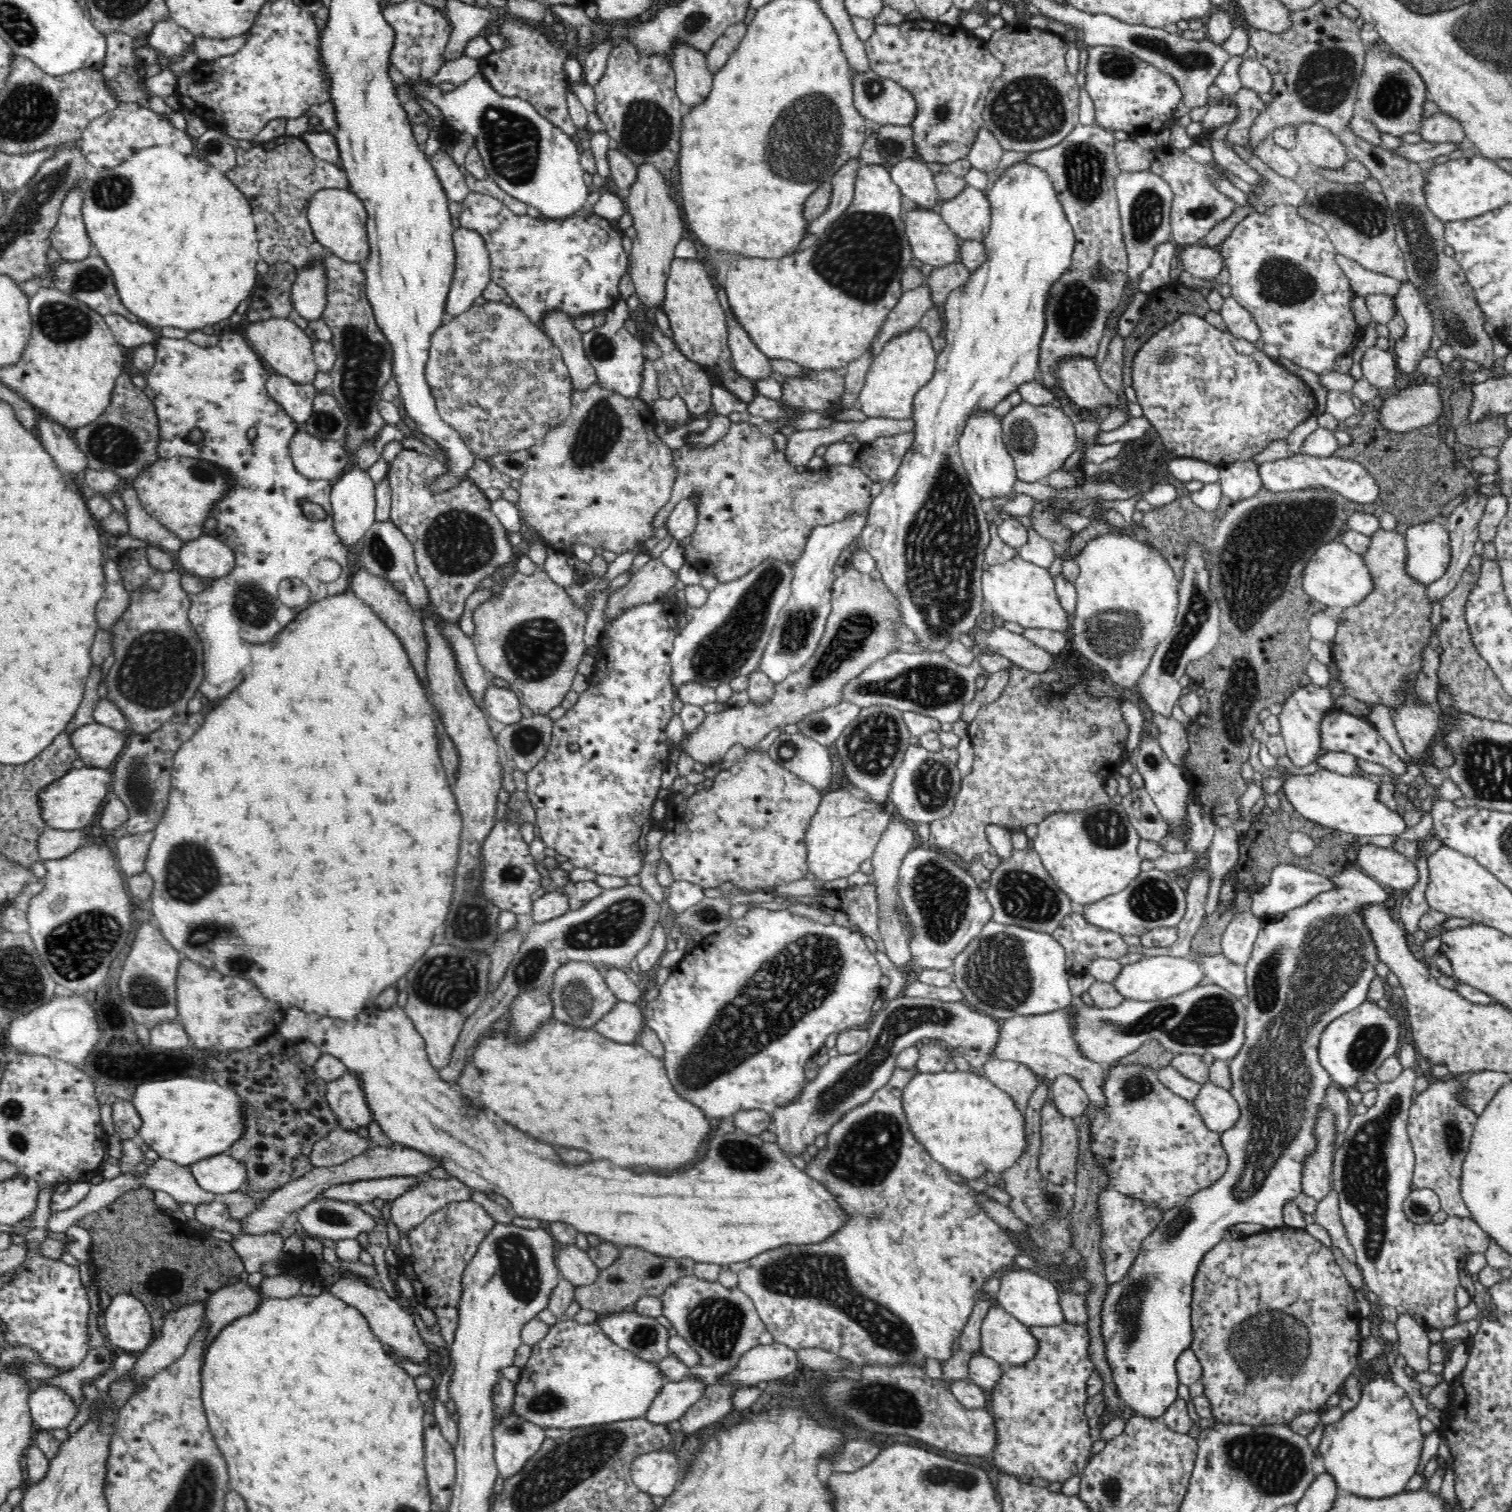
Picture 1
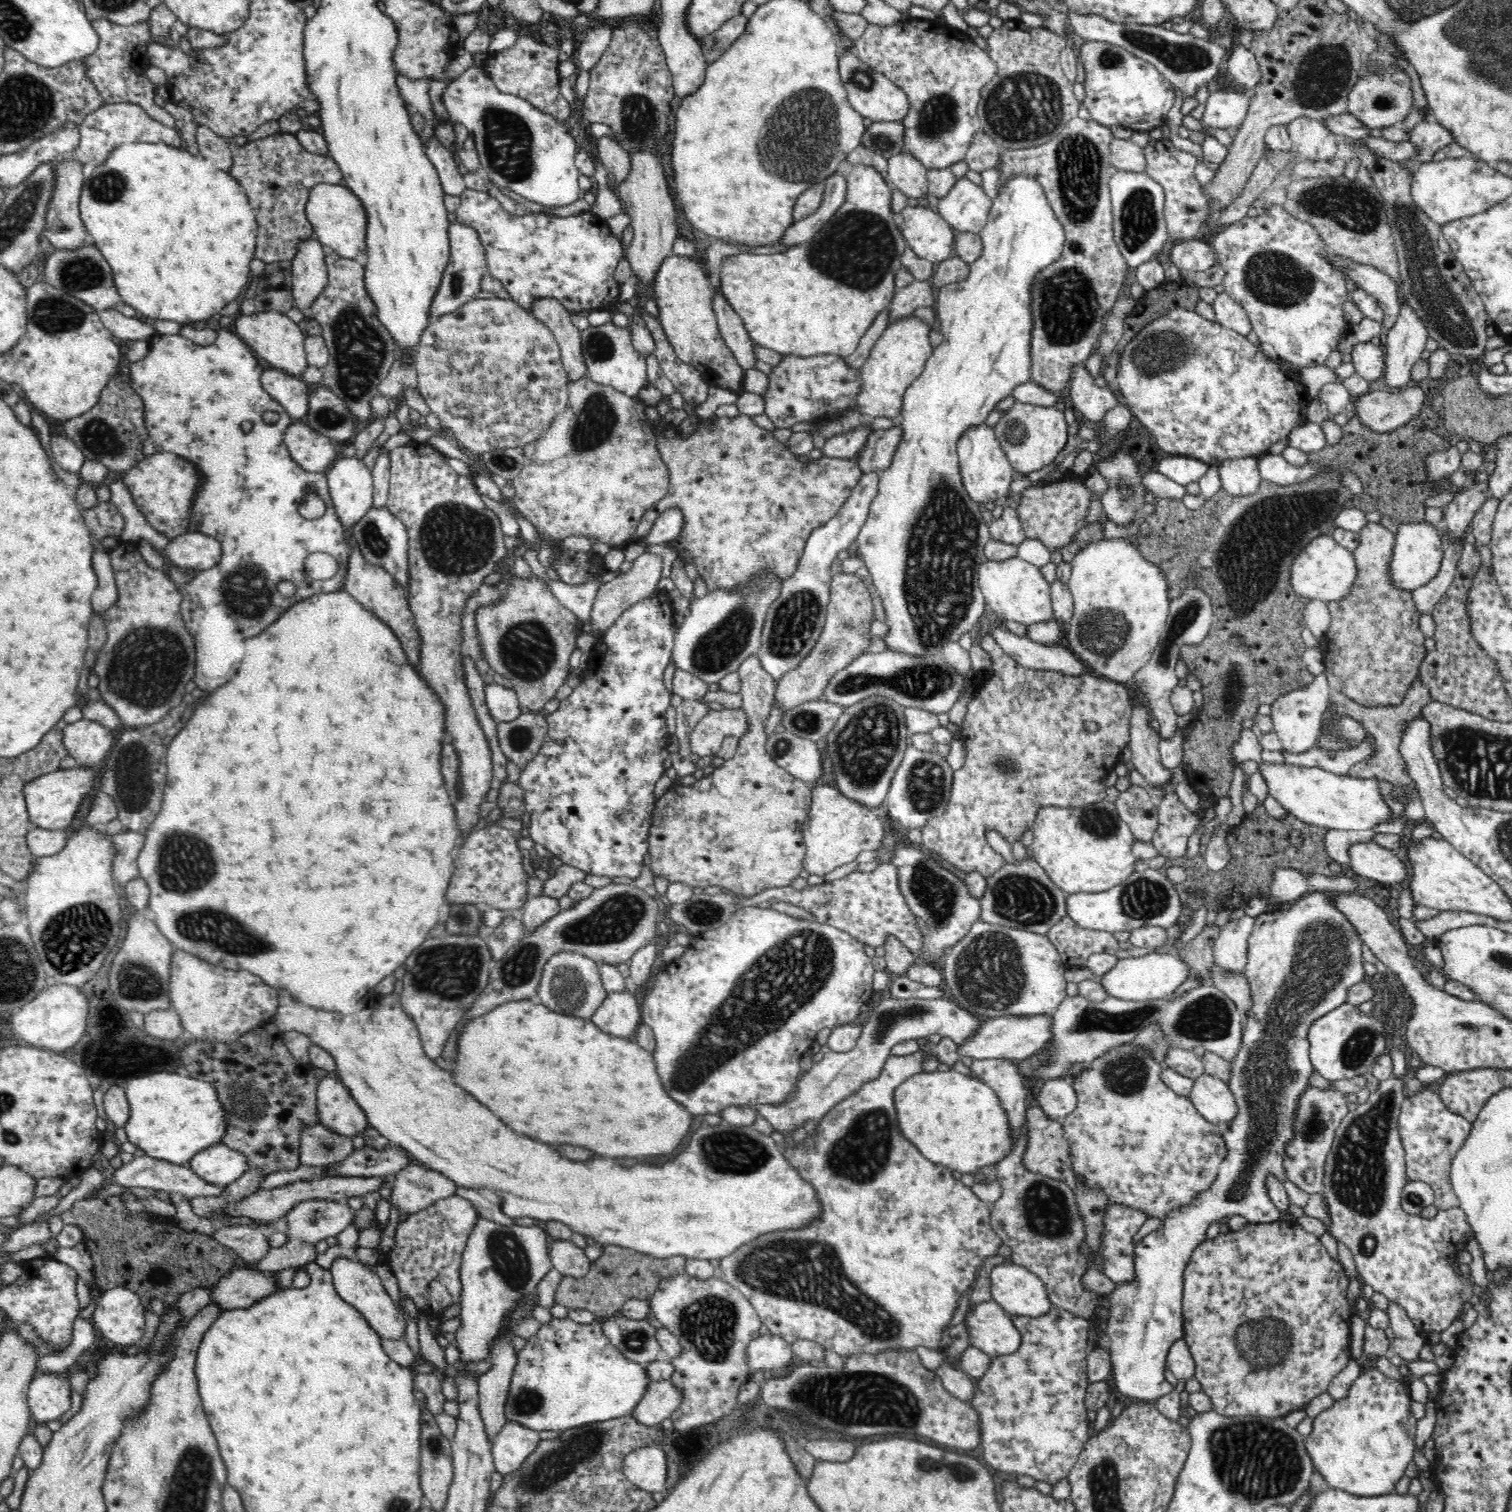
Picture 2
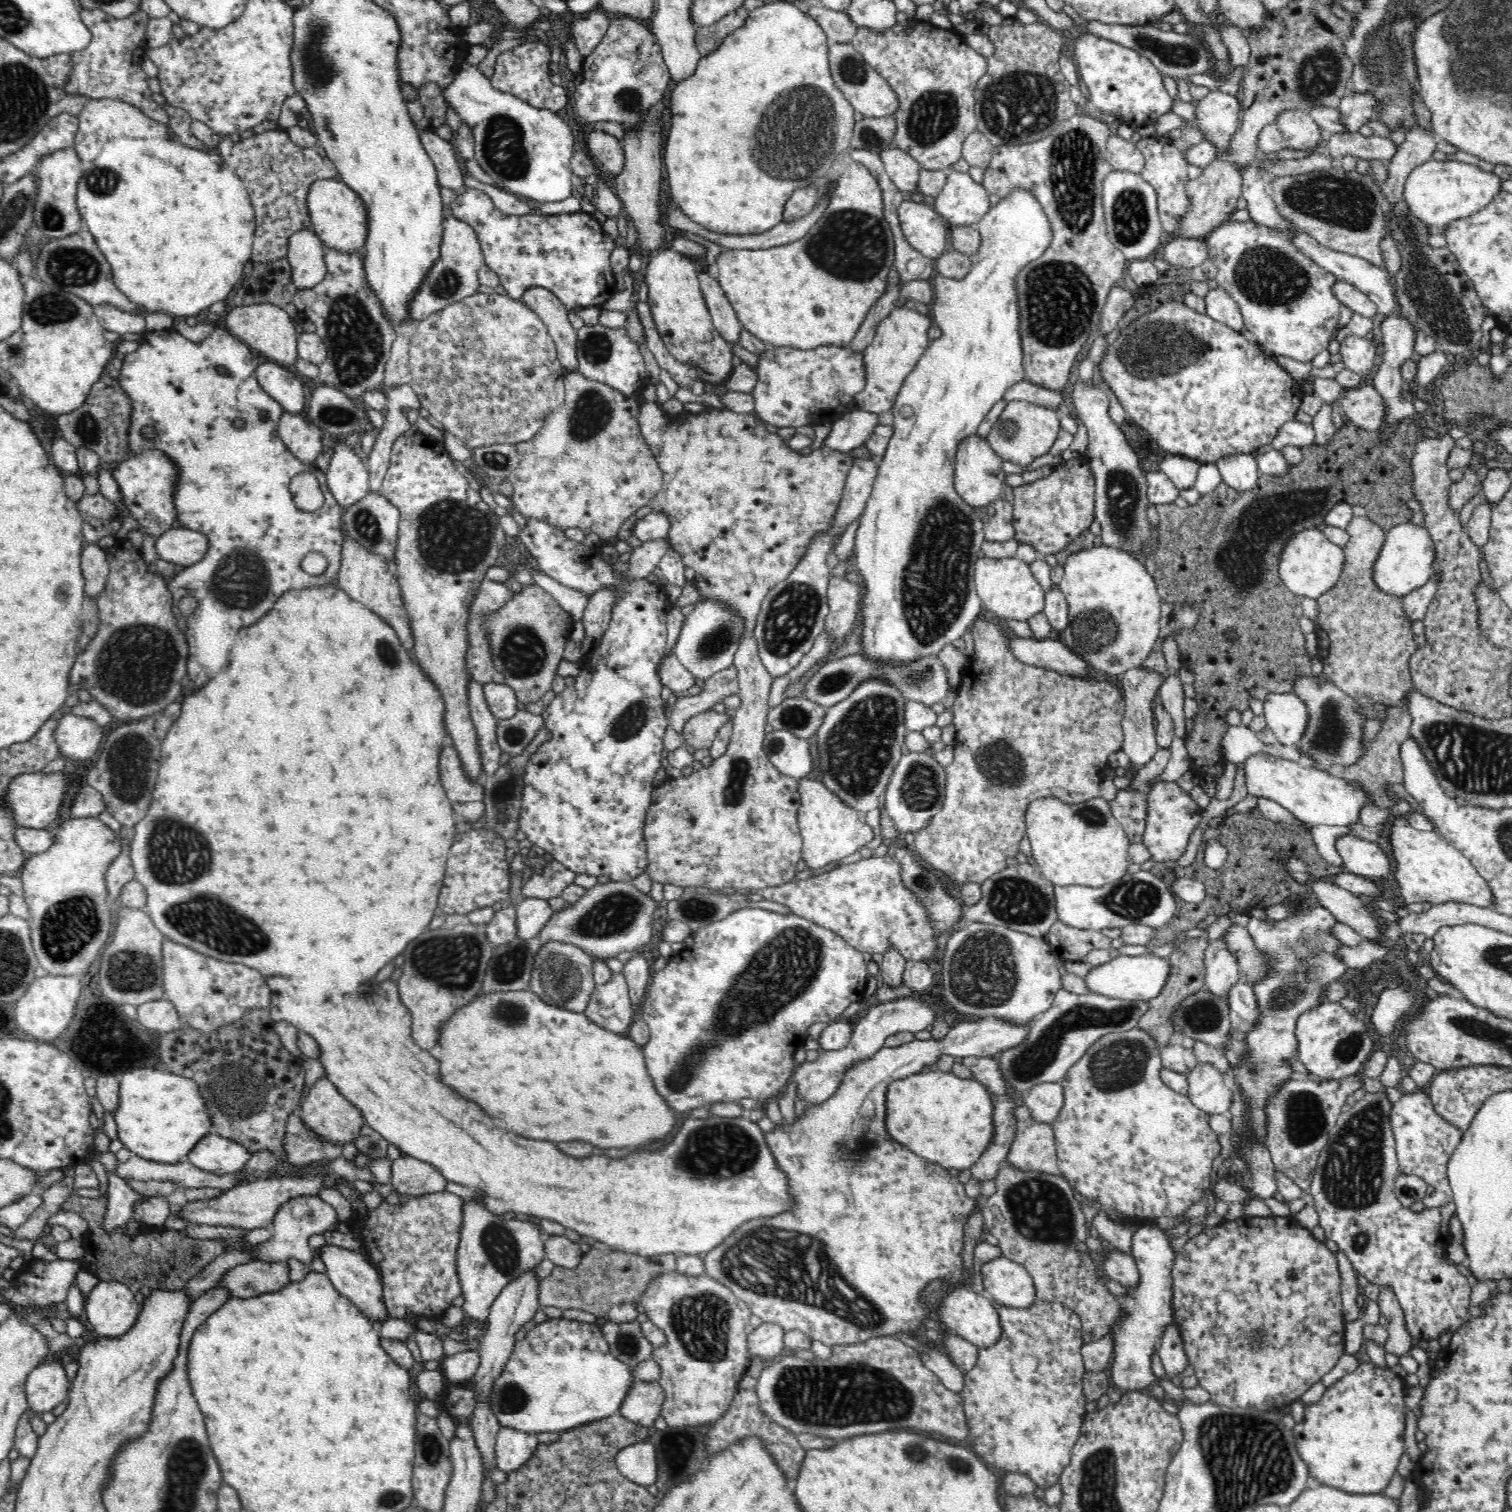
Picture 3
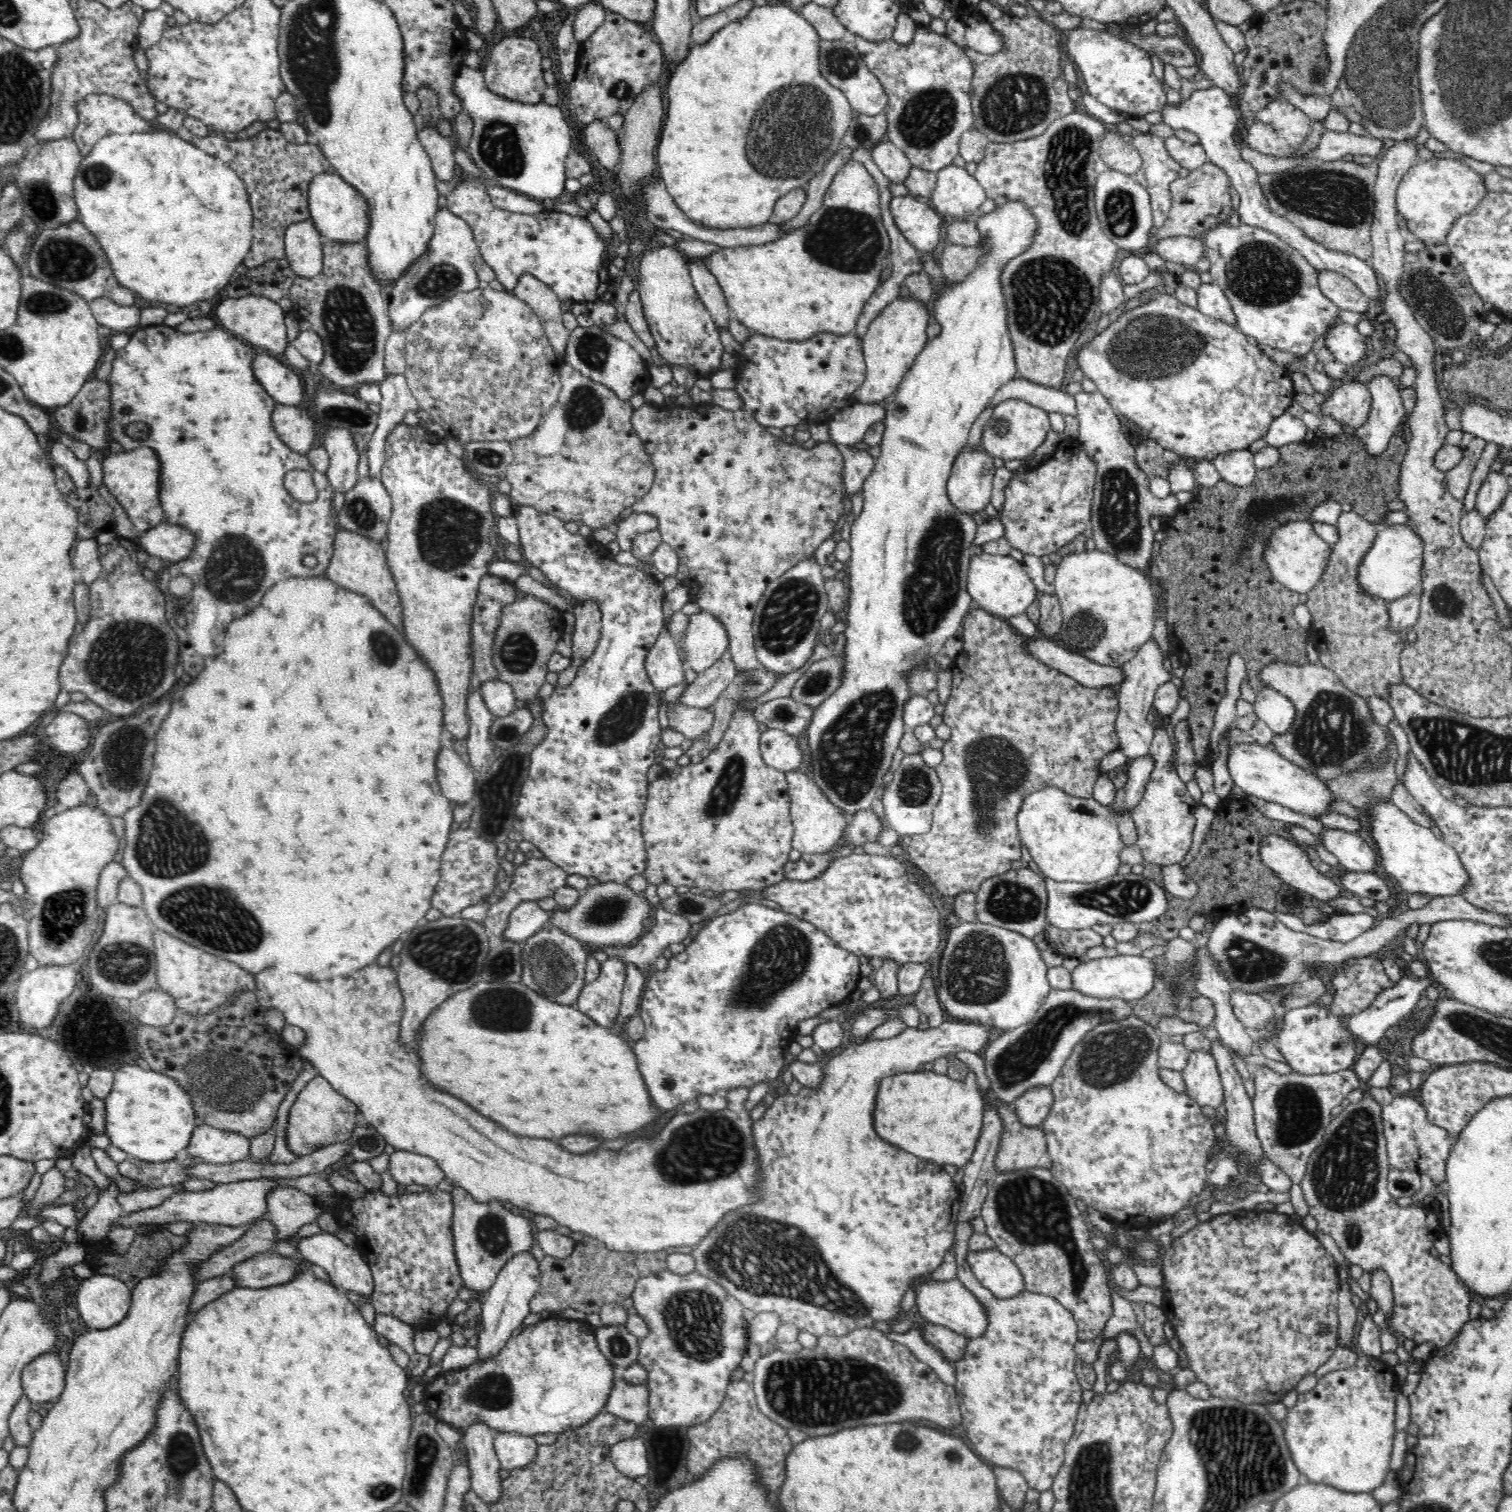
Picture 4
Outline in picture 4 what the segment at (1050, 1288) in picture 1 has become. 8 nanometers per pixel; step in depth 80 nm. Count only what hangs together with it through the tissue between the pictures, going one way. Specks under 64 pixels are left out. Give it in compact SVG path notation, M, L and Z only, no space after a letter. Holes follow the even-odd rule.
M998 1249L966 1252L966 1263L984 1288L996 1297L1016 1298L1025 1292L1022 1271L1016 1263Z

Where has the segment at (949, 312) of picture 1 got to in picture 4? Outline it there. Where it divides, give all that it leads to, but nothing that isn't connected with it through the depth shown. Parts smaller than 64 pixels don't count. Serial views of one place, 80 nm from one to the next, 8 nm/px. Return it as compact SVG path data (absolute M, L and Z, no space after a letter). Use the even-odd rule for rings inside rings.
M1008 202L1003 206L994 209L987 214L979 214L974 221L982 237L988 237L988 251L981 256L978 266L959 283L946 283L942 269L936 264L934 258L926 252L920 253L922 268L927 273L928 279L939 282L942 285L940 296L934 302L934 318L936 318L942 332L932 340L928 340L922 352L917 355L914 364L904 375L894 396L889 402L884 402L886 414L884 416L884 429L882 442L880 442L880 456L875 459L874 468L866 482L862 484L863 508L858 518L853 522L850 530L850 546L852 546L852 558L850 558L850 590L848 590L848 604L846 612L846 678L841 688L836 690L832 696L828 696L820 706L814 707L814 714L810 716L808 729L808 746L812 752L812 770L808 772L812 776L814 783L820 787L820 791L826 794L828 800L841 808L847 816L854 816L862 808L871 808L874 799L879 798L884 790L884 776L890 772L894 752L898 750L900 740L905 732L906 726L903 723L904 706L911 696L908 688L908 676L918 670L920 666L931 660L934 654L944 650L944 642L948 638L956 638L959 628L962 628L962 620L966 619L971 612L970 604L973 600L971 595L966 592L967 568L974 552L978 547L973 544L977 536L978 524L972 519L971 515L962 514L962 511L955 510L954 505L946 496L946 482L950 478L950 473L961 450L968 444L968 434L974 424L974 420L980 416L980 412L988 407L990 398L1008 380L1017 378L1016 363L1014 363L1014 345L1010 342L1010 332L1007 331L1006 324L1006 299L1002 296L1002 285L999 278L1002 274L1002 266L1012 257L1018 256L1030 244L1030 236L1034 236L1036 222L1030 210L1026 210L1022 202Z

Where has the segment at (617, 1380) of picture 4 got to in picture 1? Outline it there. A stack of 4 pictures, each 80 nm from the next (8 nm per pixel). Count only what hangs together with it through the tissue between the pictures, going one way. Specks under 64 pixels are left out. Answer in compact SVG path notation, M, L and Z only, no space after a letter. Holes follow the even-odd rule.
M687 1377L682 1381L667 1381L658 1396L654 1396L644 1418L656 1424L665 1424L680 1420L686 1410L696 1404L704 1394L704 1383L696 1377Z

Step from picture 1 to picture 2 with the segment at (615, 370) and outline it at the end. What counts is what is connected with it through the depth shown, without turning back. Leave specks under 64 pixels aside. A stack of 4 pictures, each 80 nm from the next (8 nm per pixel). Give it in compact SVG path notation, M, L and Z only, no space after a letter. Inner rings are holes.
M612 321L601 326L590 326L581 332L582 355L586 361L586 376L598 384L615 388L631 397L636 397L648 382L646 359L632 345L631 330Z

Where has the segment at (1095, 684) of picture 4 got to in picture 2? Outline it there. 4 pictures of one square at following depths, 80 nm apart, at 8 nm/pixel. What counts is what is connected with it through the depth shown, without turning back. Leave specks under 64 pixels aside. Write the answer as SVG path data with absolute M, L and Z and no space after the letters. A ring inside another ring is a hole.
M993 629L991 634L999 643L1000 648L1013 657L1018 664L1026 669L1041 669L1042 671L1055 671L1064 675L1079 676L1083 672L1082 660L1062 645L1046 646L1038 644L1030 637L1018 636L1004 629Z

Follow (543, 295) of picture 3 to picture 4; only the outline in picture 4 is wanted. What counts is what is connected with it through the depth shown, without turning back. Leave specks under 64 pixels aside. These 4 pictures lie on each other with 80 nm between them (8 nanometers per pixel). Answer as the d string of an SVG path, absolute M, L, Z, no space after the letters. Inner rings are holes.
M528 272L518 276L518 284L514 284L512 293L536 313L548 341L553 345L553 351L564 363L563 349L566 348L566 340L571 332L562 324L562 304L558 295Z

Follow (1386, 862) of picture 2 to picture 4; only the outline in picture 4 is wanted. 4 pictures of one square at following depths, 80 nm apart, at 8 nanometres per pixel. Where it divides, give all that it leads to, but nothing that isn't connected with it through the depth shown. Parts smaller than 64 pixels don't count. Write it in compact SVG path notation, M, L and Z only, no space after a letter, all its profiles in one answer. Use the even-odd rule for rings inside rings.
M1326 828L1320 832L1320 841L1339 860L1339 869L1350 872L1374 872L1378 868L1378 859L1374 859L1374 847L1364 837L1346 830Z

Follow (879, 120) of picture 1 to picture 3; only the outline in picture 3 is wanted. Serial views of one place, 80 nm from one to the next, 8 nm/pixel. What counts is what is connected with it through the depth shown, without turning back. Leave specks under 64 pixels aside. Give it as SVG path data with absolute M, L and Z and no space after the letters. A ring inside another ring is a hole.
M830 42L827 50L828 69L836 87L844 94L844 97L853 106L858 117L881 118L893 117L896 112L896 95L892 92L887 81L878 75L863 59L860 53L854 49L851 43Z

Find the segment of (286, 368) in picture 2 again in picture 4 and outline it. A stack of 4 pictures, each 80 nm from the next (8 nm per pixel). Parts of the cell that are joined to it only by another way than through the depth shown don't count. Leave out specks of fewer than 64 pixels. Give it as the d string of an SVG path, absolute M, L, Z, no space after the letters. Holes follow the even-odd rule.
M256 293L234 297L234 300L226 298L216 308L216 316L224 324L224 330L248 345L258 346L258 348L262 348L264 352L273 356L282 356L290 344L287 336L286 322L284 321L286 314L278 303L265 296L257 296Z

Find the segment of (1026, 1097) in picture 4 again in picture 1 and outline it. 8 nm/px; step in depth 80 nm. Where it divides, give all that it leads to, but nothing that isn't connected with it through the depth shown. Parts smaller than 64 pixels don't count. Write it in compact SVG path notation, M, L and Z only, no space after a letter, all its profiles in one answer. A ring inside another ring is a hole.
M1060 1076L1051 1085L1051 1106L1062 1114L1071 1118L1078 1118L1088 1102L1088 1096L1078 1083L1070 1076Z

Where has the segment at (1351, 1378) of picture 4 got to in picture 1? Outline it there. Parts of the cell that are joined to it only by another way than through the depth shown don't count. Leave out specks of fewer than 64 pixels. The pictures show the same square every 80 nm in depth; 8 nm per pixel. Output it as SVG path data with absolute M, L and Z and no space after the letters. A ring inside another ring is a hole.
M1374 1378L1361 1388L1360 1402L1342 1418L1338 1424L1330 1424L1324 1430L1320 1452L1326 1464L1326 1470L1334 1479L1334 1484L1341 1492L1358 1497L1382 1499L1406 1492L1408 1480L1416 1474L1416 1466L1424 1448L1424 1434L1420 1429L1419 1412L1413 1405L1409 1393L1393 1380Z

